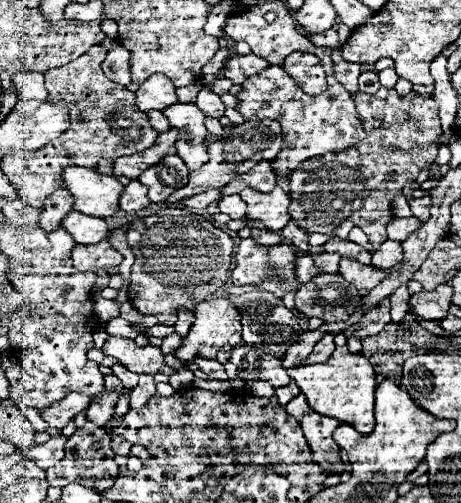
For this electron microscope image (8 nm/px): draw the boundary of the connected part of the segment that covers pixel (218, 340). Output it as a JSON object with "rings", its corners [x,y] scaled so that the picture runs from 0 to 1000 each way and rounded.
{"rings":[[[492,590],[475,594],[449,594],[423,606],[423,642],[414,646],[406,670],[397,670],[393,690],[380,698],[380,710],[393,718],[419,718],[427,710],[440,714],[466,714],[475,698],[501,698],[523,682],[523,642],[518,642],[518,618],[492,598]]]}

